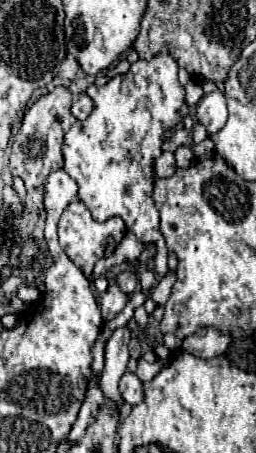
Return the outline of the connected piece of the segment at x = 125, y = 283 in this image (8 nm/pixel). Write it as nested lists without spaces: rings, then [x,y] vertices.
[[[123,271],[123,273],[117,275],[117,279],[113,279],[113,283],[117,283],[123,293],[131,295],[133,289],[137,287],[137,277],[135,277],[135,273],[131,273],[131,271]]]

